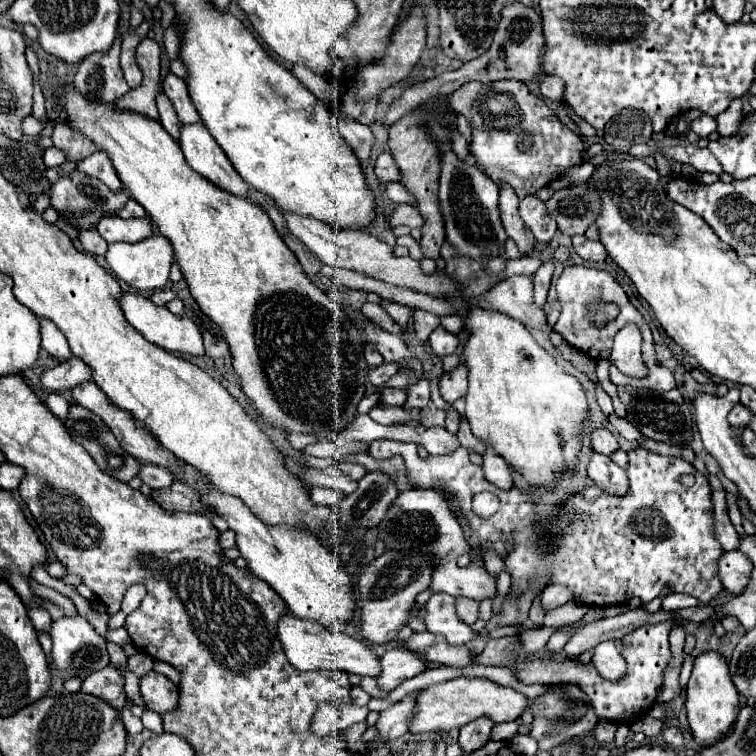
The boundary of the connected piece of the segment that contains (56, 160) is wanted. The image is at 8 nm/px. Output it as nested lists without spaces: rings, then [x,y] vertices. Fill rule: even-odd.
[[[55,147],[43,151],[43,161],[47,168],[59,166],[67,161],[65,153]]]

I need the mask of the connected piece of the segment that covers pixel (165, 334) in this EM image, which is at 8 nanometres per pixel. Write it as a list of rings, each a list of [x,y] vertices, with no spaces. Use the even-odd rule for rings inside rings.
[[[121,292],[119,298],[119,306],[123,310],[125,320],[137,330],[141,332],[149,342],[169,350],[169,352],[183,352],[183,354],[191,354],[191,356],[203,356],[203,340],[201,340],[201,330],[199,326],[187,318],[187,316],[175,316],[171,314],[167,308],[155,306],[149,298],[137,294],[137,292]]]

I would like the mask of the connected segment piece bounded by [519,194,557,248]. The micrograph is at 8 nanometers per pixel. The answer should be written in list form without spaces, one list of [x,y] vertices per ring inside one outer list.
[[[533,194],[533,196],[525,196],[519,204],[519,214],[523,218],[523,222],[531,228],[531,232],[535,234],[537,242],[541,248],[549,246],[549,242],[553,240],[555,232],[557,232],[557,224],[549,218],[547,210],[545,210],[545,202]]]

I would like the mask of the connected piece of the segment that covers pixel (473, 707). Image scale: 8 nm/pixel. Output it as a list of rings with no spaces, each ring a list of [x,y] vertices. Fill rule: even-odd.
[[[453,678],[435,686],[429,686],[417,694],[417,702],[413,708],[413,718],[409,720],[409,732],[419,736],[427,732],[453,730],[461,728],[467,722],[489,716],[495,722],[509,722],[523,714],[527,706],[527,698],[513,688],[503,688],[487,678]]]

